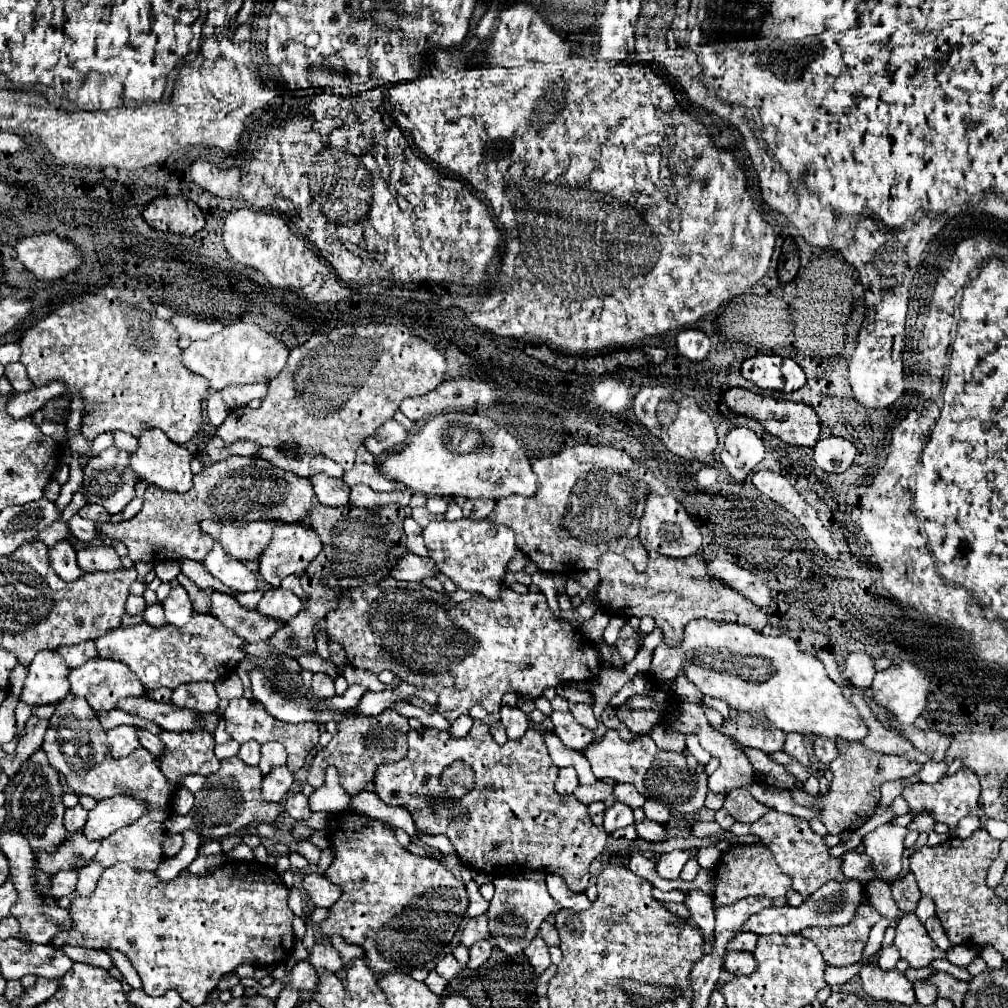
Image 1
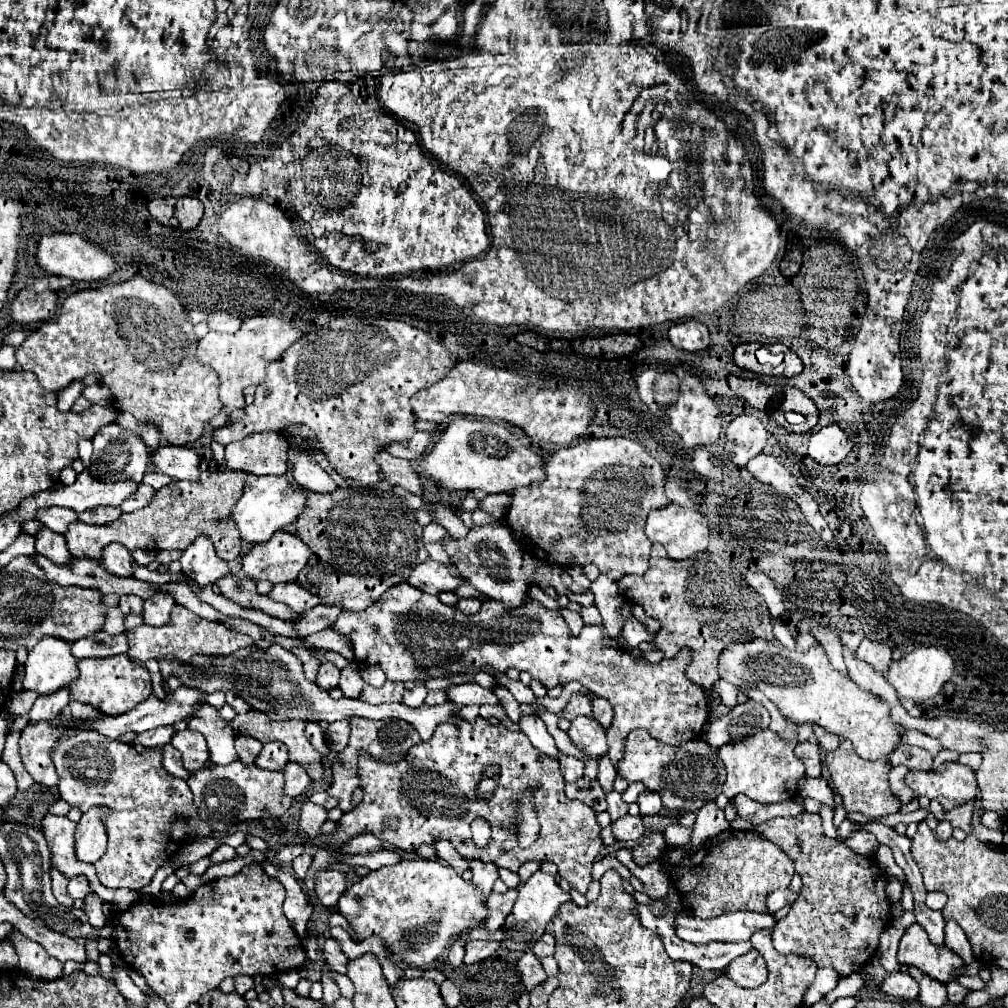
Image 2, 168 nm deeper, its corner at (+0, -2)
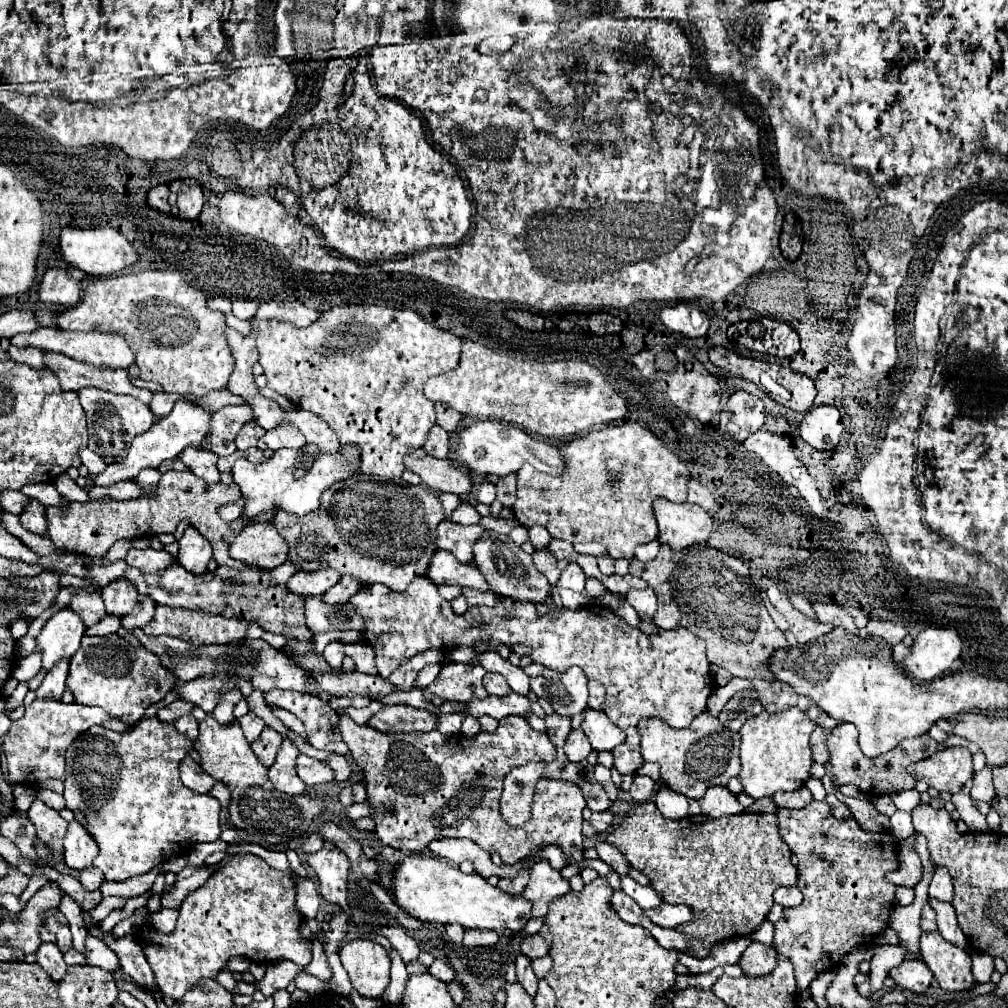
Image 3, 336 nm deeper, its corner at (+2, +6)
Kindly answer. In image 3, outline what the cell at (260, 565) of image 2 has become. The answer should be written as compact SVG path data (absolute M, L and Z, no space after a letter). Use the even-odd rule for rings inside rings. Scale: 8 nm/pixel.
M248 523L230 545L230 557L260 571L270 571L288 559L288 543L272 523Z

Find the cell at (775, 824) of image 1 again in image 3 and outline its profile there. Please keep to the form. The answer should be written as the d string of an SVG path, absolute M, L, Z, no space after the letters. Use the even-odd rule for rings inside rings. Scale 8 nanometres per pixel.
M812 801L802 809L778 809L778 831L790 851L798 857L798 889L804 901L798 907L786 907L774 923L774 949L794 965L798 991L828 969L836 969L842 959L860 945L870 945L888 927L890 909L894 909L894 885L886 883L884 873L898 865L898 843L888 833L866 833L852 817L836 821L826 801Z

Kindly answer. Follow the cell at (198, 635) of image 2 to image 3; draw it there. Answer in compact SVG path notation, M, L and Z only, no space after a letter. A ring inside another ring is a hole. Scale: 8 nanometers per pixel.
M156 607L154 619L142 627L146 635L170 635L178 637L182 641L190 641L194 645L200 643L230 643L238 641L246 635L250 623L244 623L244 619L222 619L222 615L208 615L206 611L184 611L180 607Z

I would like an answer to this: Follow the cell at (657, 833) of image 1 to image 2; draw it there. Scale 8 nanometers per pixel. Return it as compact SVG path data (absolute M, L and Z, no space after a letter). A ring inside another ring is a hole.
M624 815L616 821L612 821L612 833L616 837L616 841L638 841L644 833L646 827L642 823L642 817L632 817L632 815Z

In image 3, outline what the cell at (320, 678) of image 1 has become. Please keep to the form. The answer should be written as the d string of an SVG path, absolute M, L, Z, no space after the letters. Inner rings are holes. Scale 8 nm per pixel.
M340 641L328 643L322 657L326 659L326 663L328 663L330 667L340 669L340 667L342 667L342 659L344 659L344 647L342 647L342 643L340 643Z

